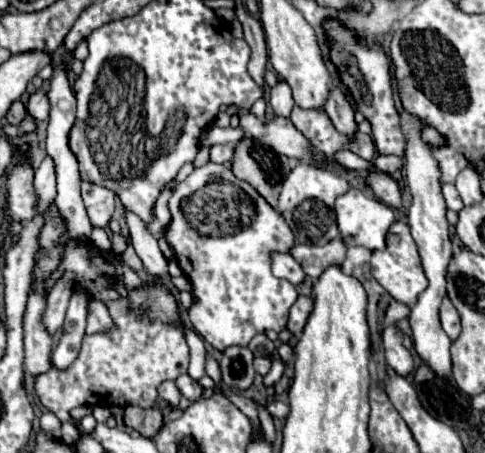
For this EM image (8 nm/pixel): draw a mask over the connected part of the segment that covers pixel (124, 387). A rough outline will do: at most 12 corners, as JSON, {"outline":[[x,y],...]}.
{"outline":[[158,283],[108,303],[70,369],[36,377],[44,407],[152,407],[188,369],[178,303]]}

